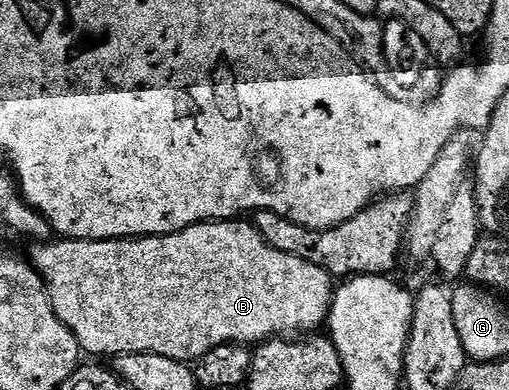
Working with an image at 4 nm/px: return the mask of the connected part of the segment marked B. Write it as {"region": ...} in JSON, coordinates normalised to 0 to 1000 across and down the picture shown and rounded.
{"region":[[[454,562],[450,567],[403,567],[397,577],[379,577],[352,597],[332,597],[320,608],[267,608],[236,618],[139,618],[136,613],[100,613],[88,623],[65,631],[67,659],[63,677],[90,726],[90,744],[98,759],[102,787],[141,849],[141,859],[153,874],[153,892],[163,908],[187,905],[187,918],[222,921],[240,905],[297,905],[299,910],[322,910],[330,921],[346,921],[360,931],[387,928],[389,918],[409,910],[417,890],[434,885],[505,887],[517,874],[544,867],[548,859],[601,859],[611,849],[642,831],[648,810],[648,782],[656,772],[660,749],[658,723],[648,700],[621,674],[597,674],[597,664],[582,664],[582,654],[558,654],[558,644],[542,644],[503,592],[503,582],[483,562]]]}

